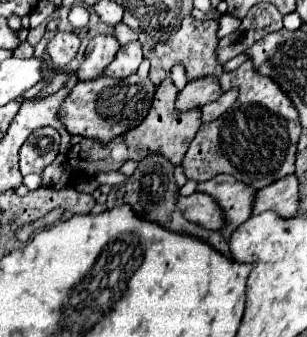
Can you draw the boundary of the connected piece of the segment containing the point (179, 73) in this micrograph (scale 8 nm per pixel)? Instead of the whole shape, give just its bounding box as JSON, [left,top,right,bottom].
[172,64,188,90]

